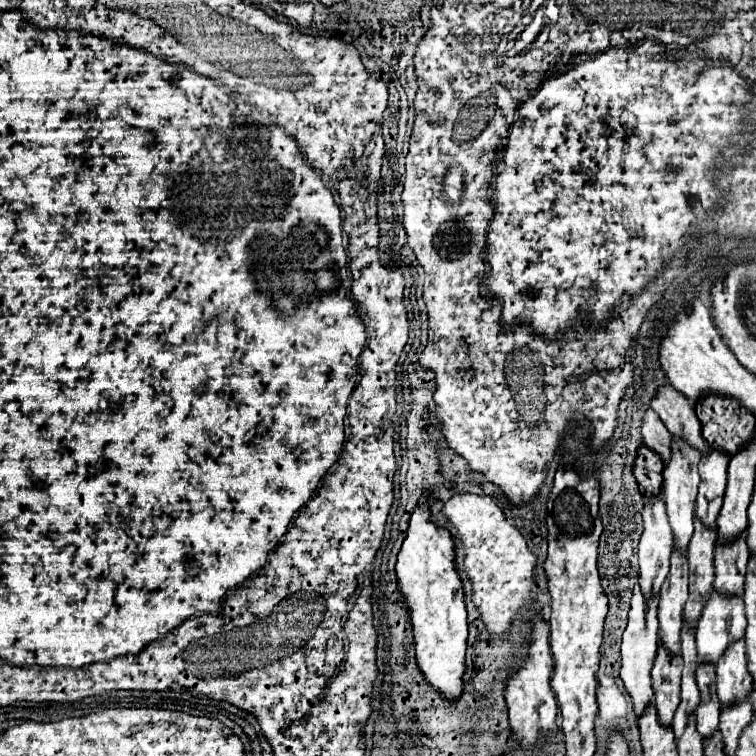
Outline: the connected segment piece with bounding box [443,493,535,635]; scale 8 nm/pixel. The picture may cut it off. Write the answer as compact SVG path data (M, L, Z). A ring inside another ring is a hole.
M459 493L445 507L445 517L457 527L465 549L465 571L473 581L473 603L479 607L485 627L491 635L503 635L523 603L531 597L535 557L529 553L521 533L507 523L503 511L485 495Z

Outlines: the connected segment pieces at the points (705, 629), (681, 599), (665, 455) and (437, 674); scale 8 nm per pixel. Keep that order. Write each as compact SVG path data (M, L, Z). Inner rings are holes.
M711 591L697 621L699 661L717 663L723 651L745 635L745 605L741 595L721 595Z
M673 549L671 553L671 571L659 591L659 635L663 645L671 653L681 653L681 625L683 625L683 607L687 601L687 551Z
M653 409L645 411L643 425L641 425L641 437L643 437L643 443L649 449L653 449L655 453L659 453L663 461L669 461L671 433L667 431L667 427L663 425L663 421L657 417L657 413Z
M431 493L419 499L411 515L407 539L397 557L397 579L409 605L415 633L415 655L425 679L441 691L447 701L463 693L465 643L467 643L467 609L461 577L455 569L455 541L451 533L431 521Z

